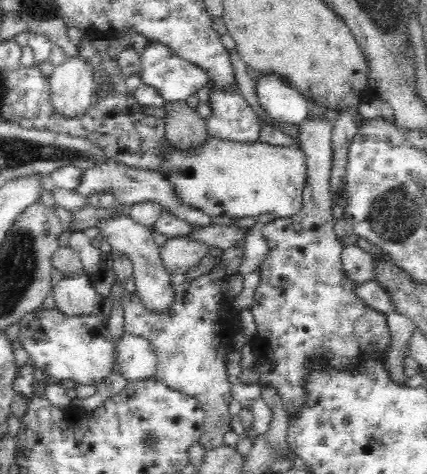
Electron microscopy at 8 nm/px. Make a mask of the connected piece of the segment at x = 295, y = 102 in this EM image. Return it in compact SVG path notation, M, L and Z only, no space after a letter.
M261 76L257 96L260 106L276 122L300 126L310 114L310 101L278 77Z

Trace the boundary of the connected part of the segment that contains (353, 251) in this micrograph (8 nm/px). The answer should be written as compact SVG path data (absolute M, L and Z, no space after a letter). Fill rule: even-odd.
M353 244L344 245L341 259L345 275L362 284L377 277L377 261L373 255Z

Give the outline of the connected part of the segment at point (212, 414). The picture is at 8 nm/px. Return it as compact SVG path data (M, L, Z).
M212 270L210 274L203 274L196 280L187 280L189 281L187 285L175 287L174 306L168 313L162 313L160 317L146 312L136 294L130 296L125 292L122 296L124 330L141 336L151 344L157 358L155 379L162 381L172 390L191 396L202 407L204 420L199 443L206 450L220 446L223 443L224 434L231 431L228 404L233 400L231 386L227 379L230 339L226 342L216 342L216 336L220 332L210 332L214 328L214 318L210 316L228 316L228 308L224 302L220 304L218 300L218 308L216 308L214 276L216 274Z

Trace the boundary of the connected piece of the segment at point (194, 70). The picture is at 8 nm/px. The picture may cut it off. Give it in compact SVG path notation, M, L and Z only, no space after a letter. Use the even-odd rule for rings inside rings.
M156 41L148 42L142 50L139 78L143 84L155 88L168 103L185 102L188 97L196 96L198 90L210 82L208 74L202 68L180 58L166 44Z

